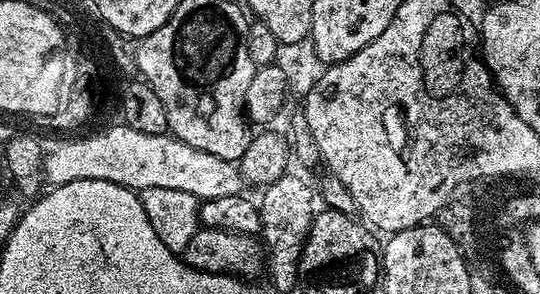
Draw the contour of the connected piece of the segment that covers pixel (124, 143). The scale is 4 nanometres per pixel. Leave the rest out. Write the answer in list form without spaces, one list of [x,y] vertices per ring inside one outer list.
[[[123,123],[100,129],[89,137],[64,141],[52,150],[49,148],[43,154],[42,174],[43,180],[52,187],[82,179],[106,179],[137,191],[150,187],[186,191],[199,202],[222,199],[222,195],[238,195],[246,189],[237,162],[218,159],[218,155],[210,155],[210,151],[198,151],[198,147],[190,147],[190,143],[182,143],[182,139],[168,133],[146,135]]]

